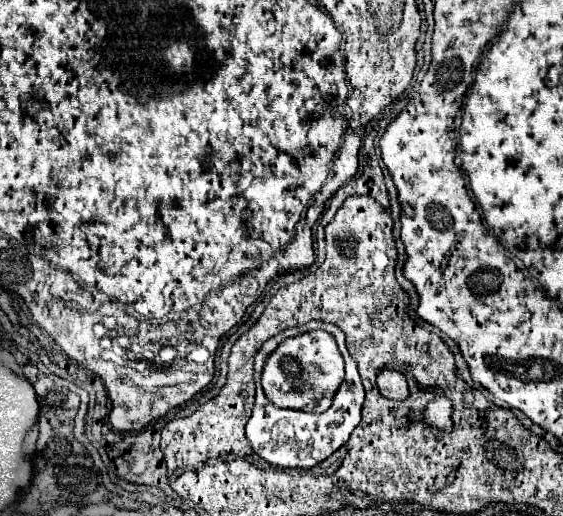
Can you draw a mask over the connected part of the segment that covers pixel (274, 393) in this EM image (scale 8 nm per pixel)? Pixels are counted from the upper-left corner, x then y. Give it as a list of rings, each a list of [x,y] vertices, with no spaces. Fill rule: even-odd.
[[[313,330],[313,332],[305,332],[283,340],[277,352],[271,358],[267,358],[261,378],[263,378],[261,386],[265,396],[277,408],[293,408],[301,412],[325,412],[331,406],[333,396],[345,378],[345,364],[343,364],[341,352],[337,350],[335,338],[323,330]],[[285,356],[297,358],[297,362],[303,366],[301,378],[281,376],[281,360]]]

